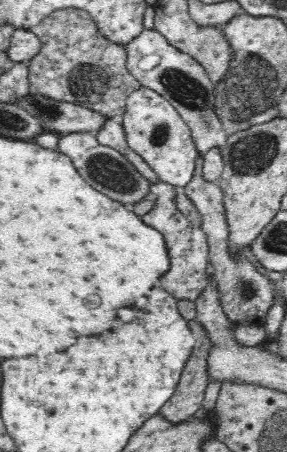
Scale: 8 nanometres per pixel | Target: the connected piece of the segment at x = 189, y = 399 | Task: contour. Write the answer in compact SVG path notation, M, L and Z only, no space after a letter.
M189 320L189 327L195 337L195 346L185 368L181 372L179 384L167 403L161 406L161 415L170 424L188 421L201 408L203 393L207 388L207 352L211 348L211 339L201 325Z

